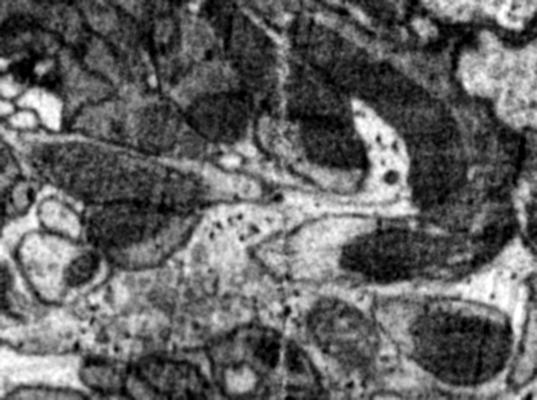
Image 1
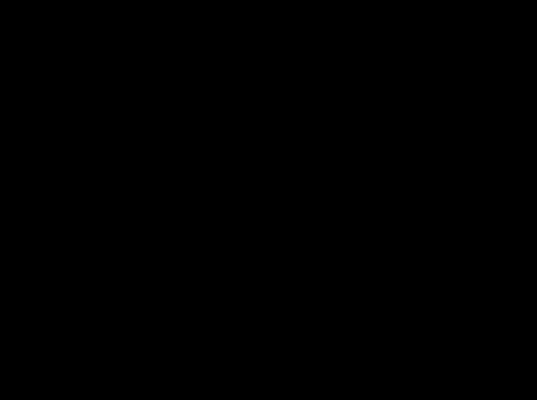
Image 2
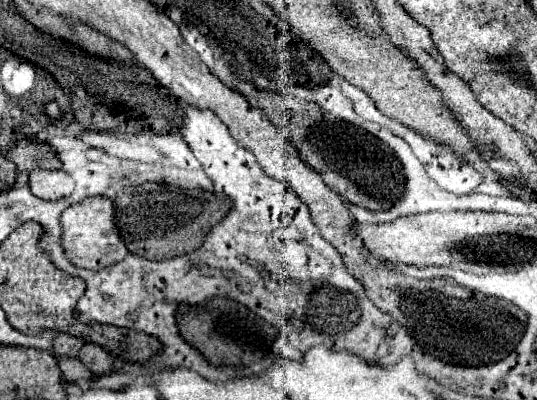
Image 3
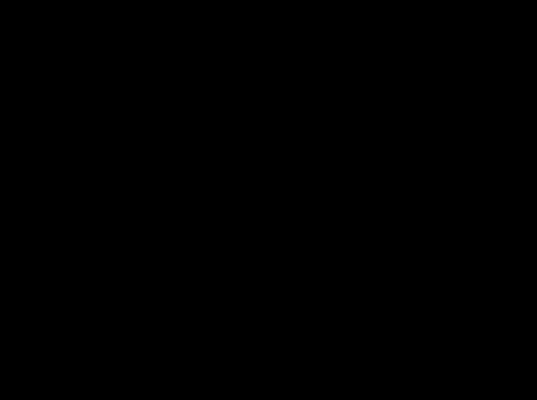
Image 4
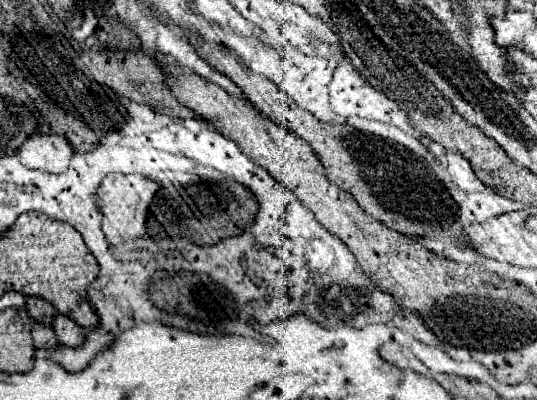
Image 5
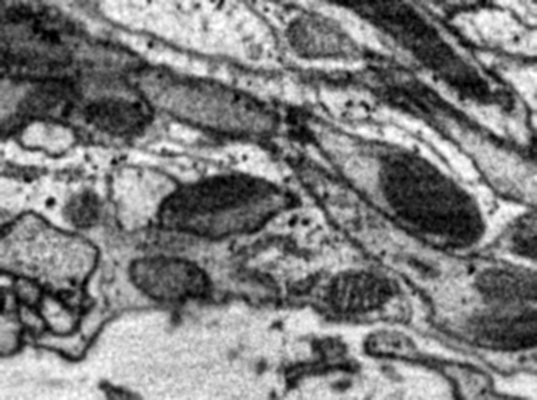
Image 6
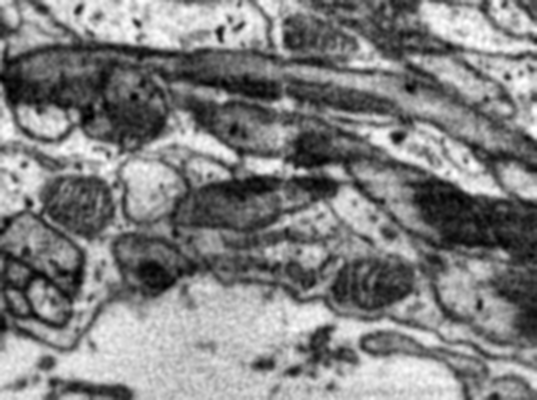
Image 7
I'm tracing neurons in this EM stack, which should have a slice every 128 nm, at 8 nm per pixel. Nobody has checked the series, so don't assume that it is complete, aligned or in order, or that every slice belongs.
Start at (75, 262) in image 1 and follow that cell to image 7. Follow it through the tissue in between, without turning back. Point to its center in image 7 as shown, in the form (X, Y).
(153, 188)

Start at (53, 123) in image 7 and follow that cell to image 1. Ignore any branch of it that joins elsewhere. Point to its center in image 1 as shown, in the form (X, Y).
(56, 217)

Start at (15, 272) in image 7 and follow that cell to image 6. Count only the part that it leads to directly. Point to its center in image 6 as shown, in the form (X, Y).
(29, 292)

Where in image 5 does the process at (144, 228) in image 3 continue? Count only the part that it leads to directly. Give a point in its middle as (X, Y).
(205, 213)

